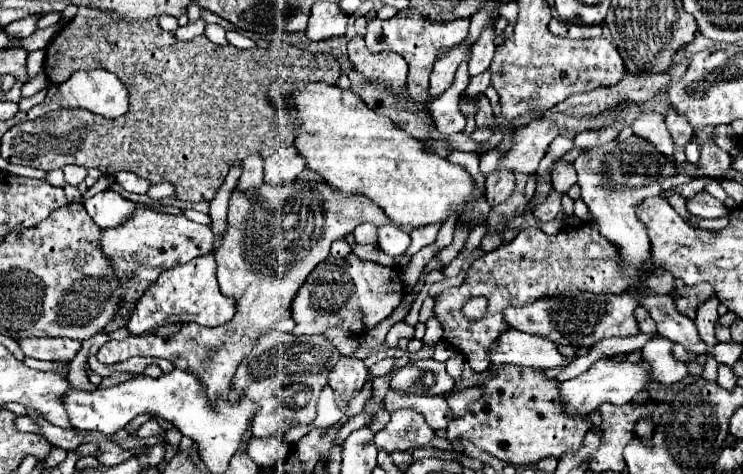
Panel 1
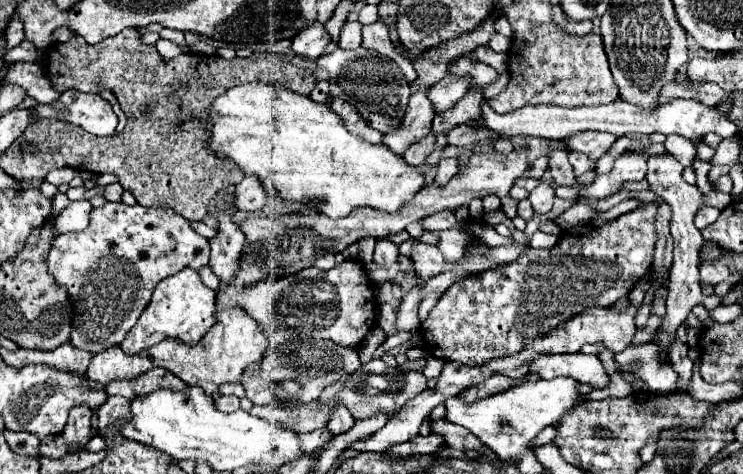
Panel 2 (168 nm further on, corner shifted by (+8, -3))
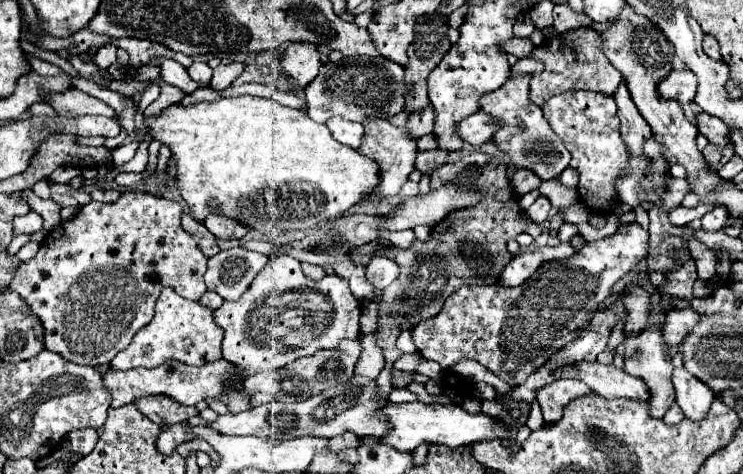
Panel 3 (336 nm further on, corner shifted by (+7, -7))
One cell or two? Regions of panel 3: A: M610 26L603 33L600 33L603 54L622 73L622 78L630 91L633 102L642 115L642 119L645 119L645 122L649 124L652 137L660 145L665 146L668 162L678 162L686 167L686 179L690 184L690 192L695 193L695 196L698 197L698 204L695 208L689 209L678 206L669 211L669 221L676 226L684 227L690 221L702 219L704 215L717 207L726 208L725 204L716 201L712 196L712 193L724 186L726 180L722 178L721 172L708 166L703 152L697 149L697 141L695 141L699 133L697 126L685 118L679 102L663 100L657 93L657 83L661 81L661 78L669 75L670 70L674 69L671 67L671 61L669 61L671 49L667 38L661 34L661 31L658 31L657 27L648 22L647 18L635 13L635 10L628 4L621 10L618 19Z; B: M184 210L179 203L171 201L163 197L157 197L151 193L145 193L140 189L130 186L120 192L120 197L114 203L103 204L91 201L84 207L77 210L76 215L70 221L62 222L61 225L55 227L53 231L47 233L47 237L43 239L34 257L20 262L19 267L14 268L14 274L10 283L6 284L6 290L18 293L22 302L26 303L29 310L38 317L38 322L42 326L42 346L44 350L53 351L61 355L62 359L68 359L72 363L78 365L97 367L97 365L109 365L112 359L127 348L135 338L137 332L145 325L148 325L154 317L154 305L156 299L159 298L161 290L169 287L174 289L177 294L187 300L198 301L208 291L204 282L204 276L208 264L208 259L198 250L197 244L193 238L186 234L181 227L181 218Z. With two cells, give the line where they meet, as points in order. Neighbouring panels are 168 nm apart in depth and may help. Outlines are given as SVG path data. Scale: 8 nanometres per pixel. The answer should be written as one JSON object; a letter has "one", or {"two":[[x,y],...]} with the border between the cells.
{"A":"one","B":"one"}

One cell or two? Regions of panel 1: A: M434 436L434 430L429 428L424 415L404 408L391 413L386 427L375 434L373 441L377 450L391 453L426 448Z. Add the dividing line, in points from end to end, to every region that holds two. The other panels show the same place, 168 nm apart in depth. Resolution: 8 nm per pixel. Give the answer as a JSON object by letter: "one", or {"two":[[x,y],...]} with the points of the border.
{"A":"one"}

